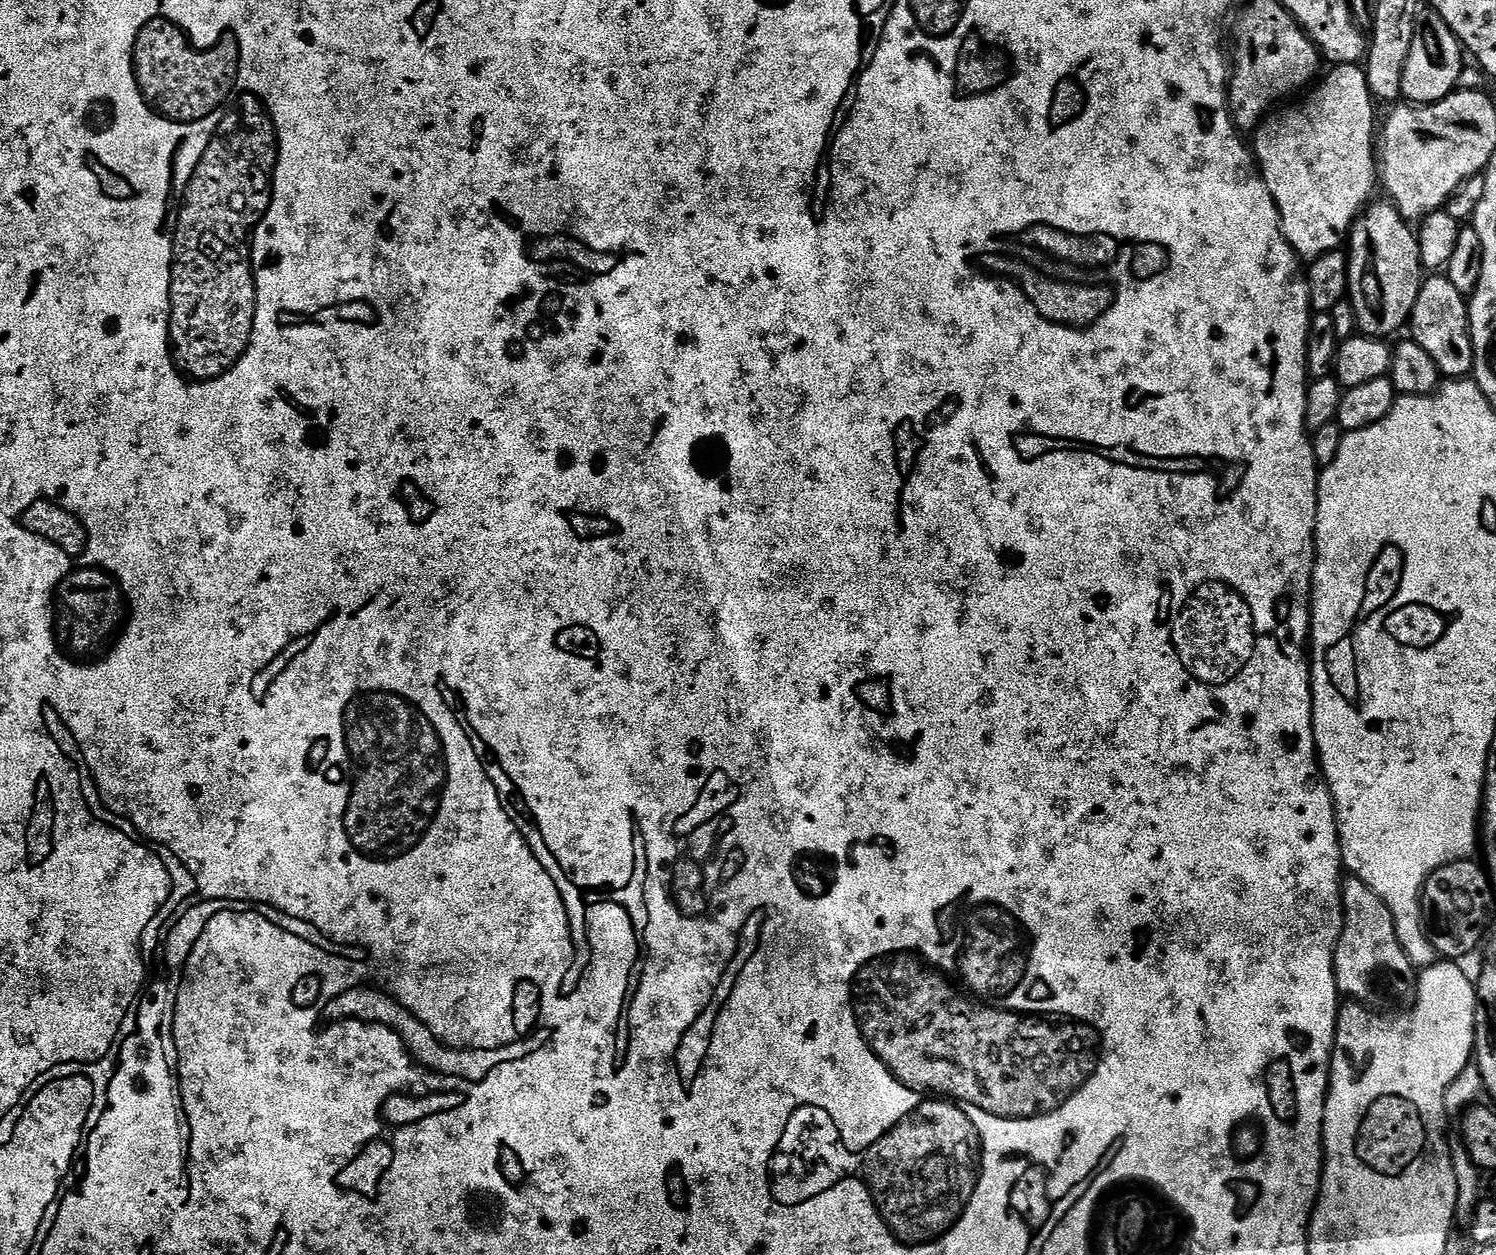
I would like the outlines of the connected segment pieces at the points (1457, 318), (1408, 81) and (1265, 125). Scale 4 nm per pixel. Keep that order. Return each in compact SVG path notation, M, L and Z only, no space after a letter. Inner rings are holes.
M1432 274L1425 279L1412 311L1411 328L1411 339L1429 354L1445 377L1464 378L1473 371L1476 352L1472 348L1468 325L1468 300L1447 275Z
M1442 22L1435 23L1421 23L1419 25L1414 34L1414 42L1410 46L1410 58L1406 58L1406 70L1402 70L1402 97L1413 106L1437 104L1440 100L1452 95L1453 92L1457 91L1459 75L1466 67L1466 52L1459 38L1452 33L1450 26L1446 26Z
M1338 64L1331 70L1333 72L1324 81L1321 79L1301 104L1269 115L1254 132L1254 155L1260 175L1280 212L1284 236L1301 258L1315 258L1337 251L1349 239L1353 224L1373 199L1372 191L1376 188L1372 135L1376 132L1377 101L1372 99L1368 79L1360 64Z

